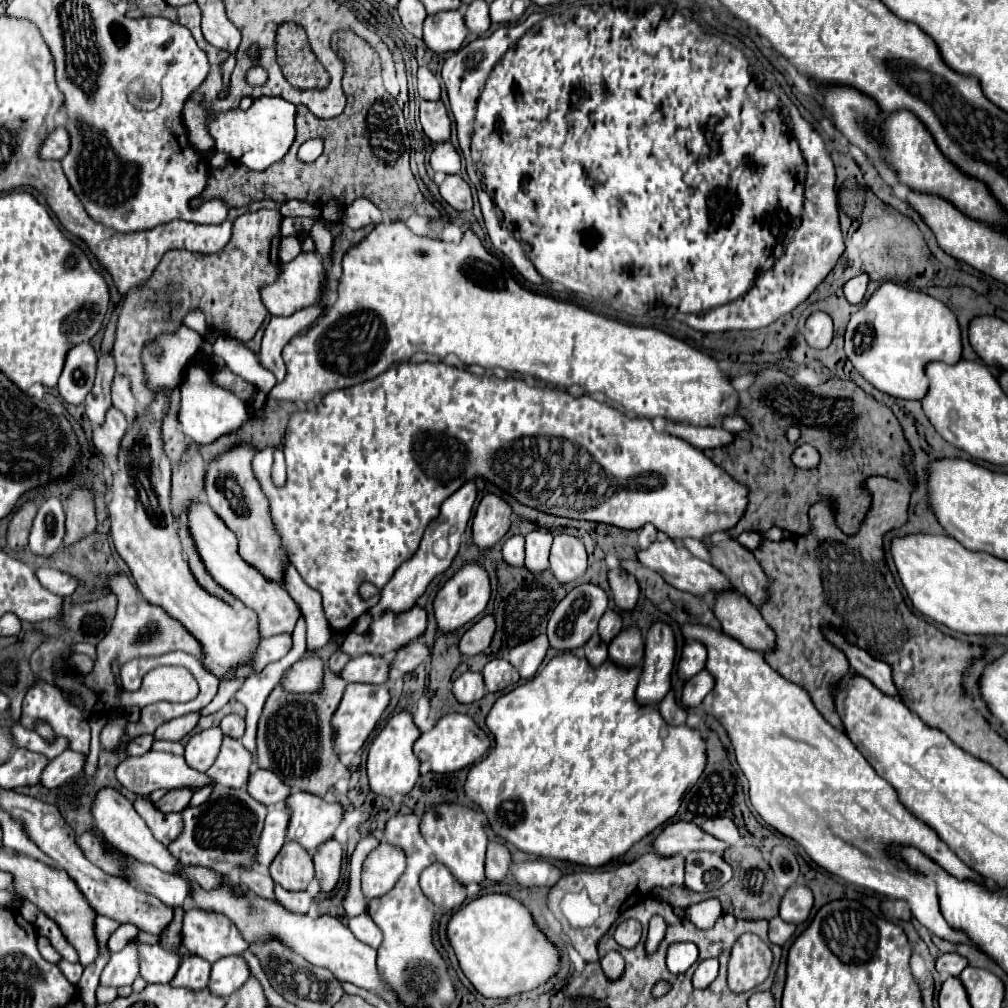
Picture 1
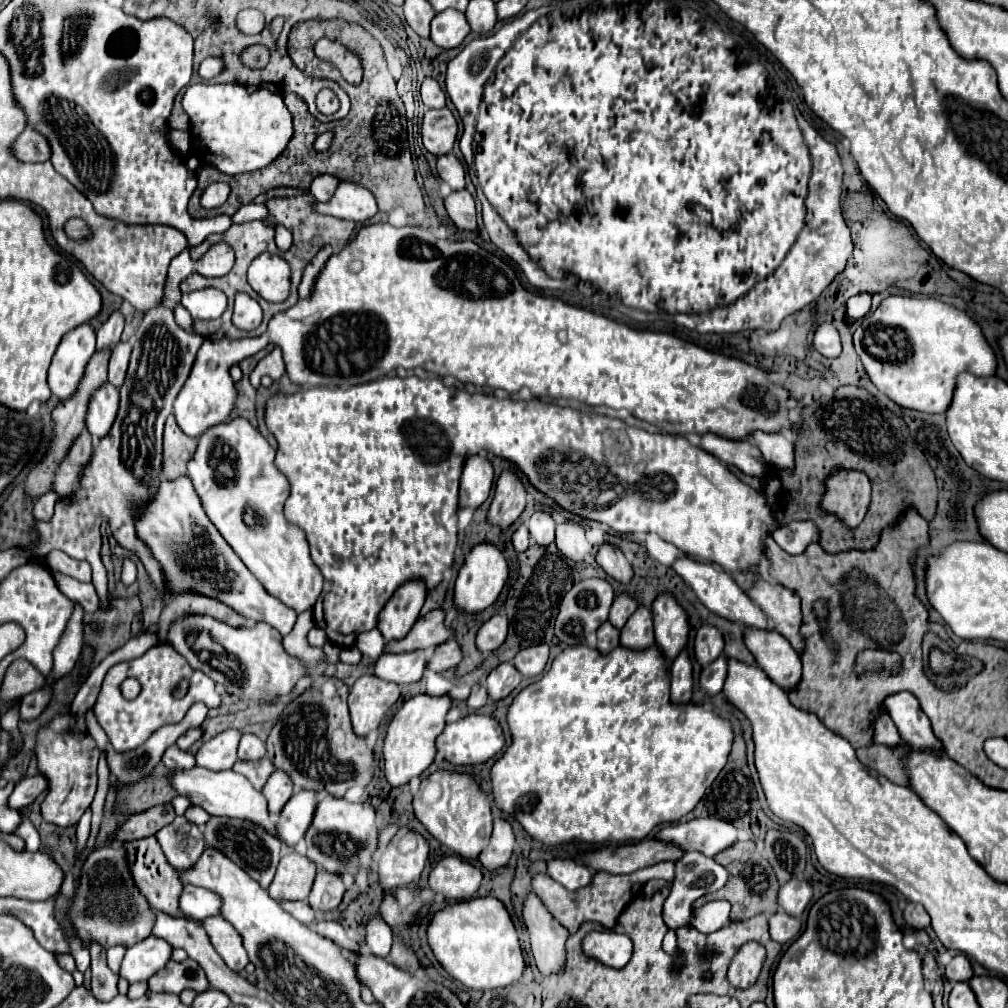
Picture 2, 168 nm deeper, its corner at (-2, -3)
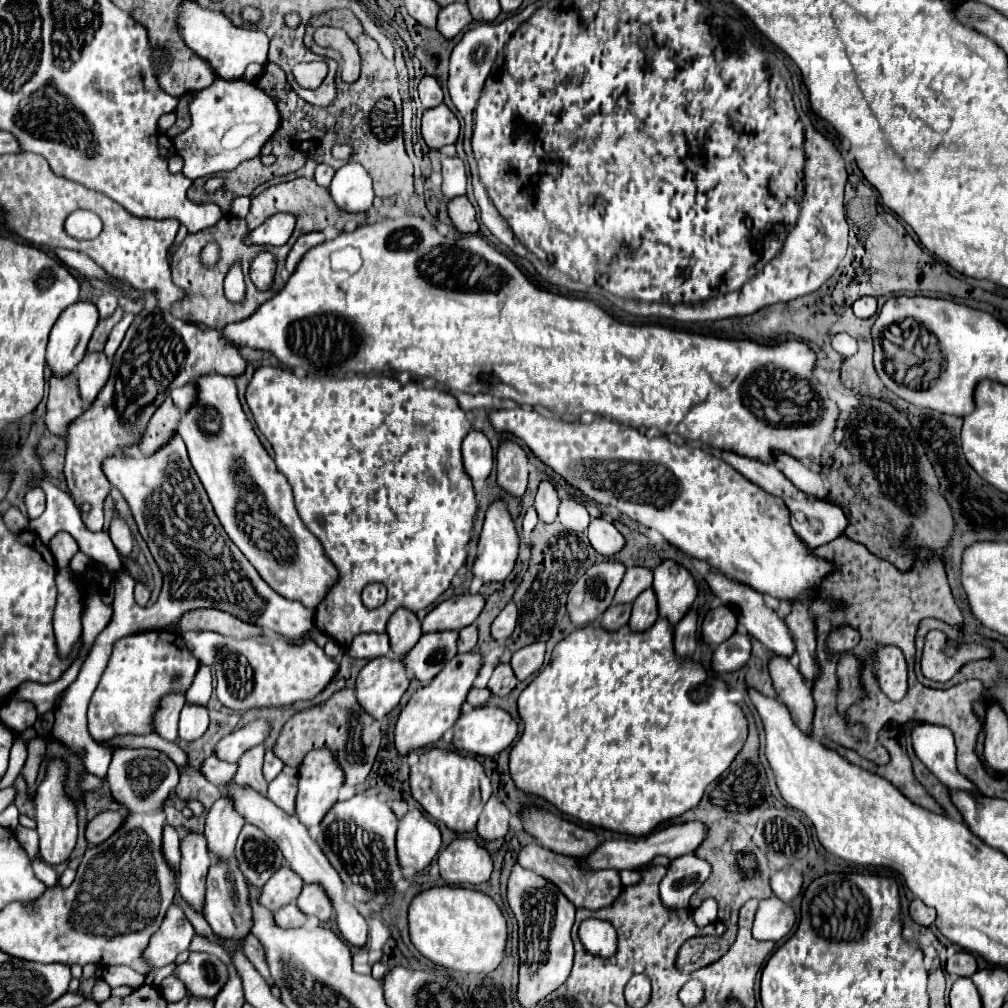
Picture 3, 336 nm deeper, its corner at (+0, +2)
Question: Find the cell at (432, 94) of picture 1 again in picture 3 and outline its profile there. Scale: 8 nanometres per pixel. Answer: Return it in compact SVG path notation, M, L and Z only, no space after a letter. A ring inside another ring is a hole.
M432 75L422 77L422 81L418 85L418 94L424 109L432 109L442 103L442 87L438 85L438 81Z

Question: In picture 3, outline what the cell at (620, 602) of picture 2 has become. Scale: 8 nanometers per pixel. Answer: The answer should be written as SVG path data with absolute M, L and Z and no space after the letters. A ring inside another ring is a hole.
M630 567L616 591L614 603L632 603L646 587L652 585L652 571L646 567Z

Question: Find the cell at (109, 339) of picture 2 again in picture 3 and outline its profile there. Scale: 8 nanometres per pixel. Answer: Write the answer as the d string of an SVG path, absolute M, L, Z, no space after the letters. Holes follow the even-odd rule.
M102 293L96 301L96 307L100 311L100 317L108 317L116 307L118 307L118 301L116 301L116 295L114 293Z

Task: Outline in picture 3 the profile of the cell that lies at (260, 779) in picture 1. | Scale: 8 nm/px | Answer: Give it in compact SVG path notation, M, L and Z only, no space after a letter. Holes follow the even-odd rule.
M284 767L282 773L274 781L270 781L268 799L288 815L294 815L296 793L298 793L298 769Z

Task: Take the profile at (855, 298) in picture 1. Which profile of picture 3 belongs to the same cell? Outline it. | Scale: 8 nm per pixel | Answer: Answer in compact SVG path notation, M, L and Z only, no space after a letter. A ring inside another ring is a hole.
M860 297L858 301L854 301L852 309L854 309L854 315L860 317L860 319L870 319L870 317L874 317L876 311L878 311L874 297Z

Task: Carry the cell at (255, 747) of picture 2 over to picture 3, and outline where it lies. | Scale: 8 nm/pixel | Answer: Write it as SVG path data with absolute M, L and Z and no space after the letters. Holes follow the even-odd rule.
M262 745L246 751L238 761L238 773L236 773L234 781L240 787L252 787L254 791L260 791L262 795L266 795L268 783L262 777L262 757L264 757L264 747Z

